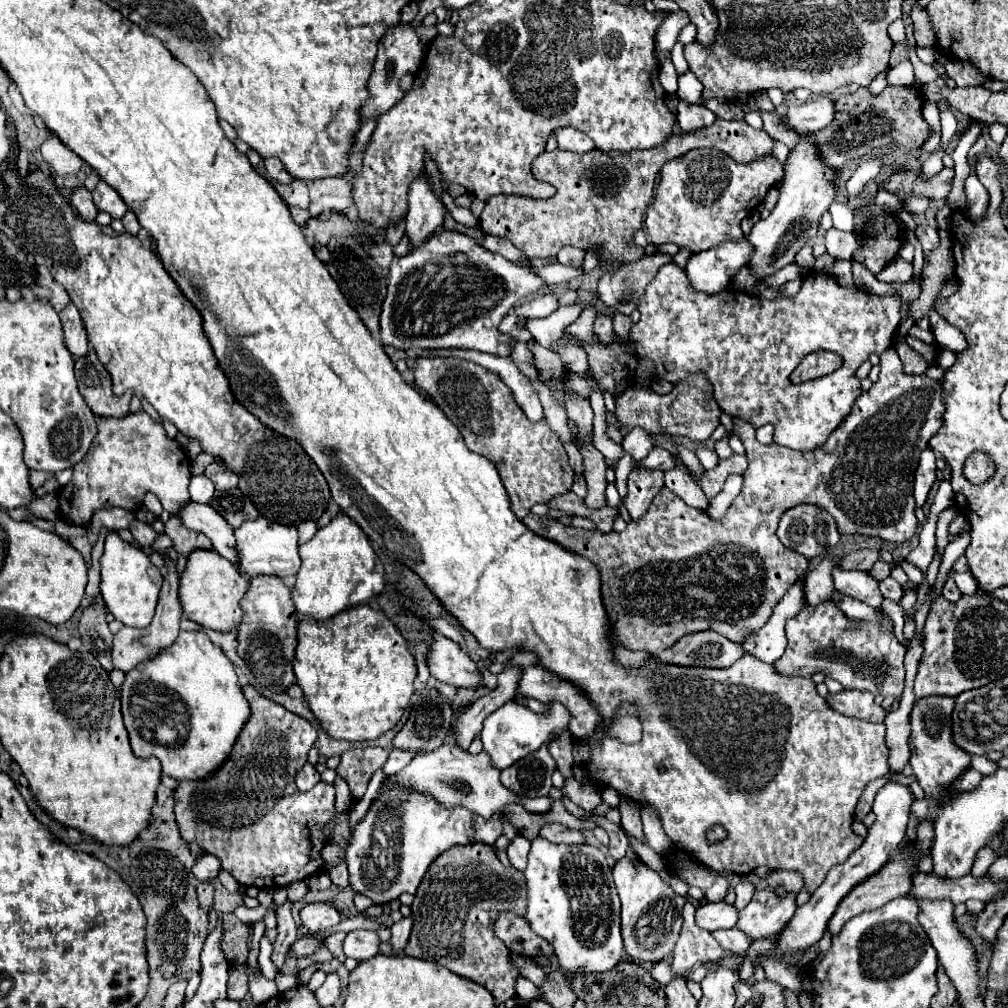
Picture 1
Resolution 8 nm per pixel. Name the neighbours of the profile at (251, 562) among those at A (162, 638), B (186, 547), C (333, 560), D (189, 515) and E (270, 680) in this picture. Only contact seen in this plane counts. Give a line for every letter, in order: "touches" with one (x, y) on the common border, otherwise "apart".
A: apart
B: apart
C: touches (299, 557)
D: touches (236, 548)
E: touches (268, 574)

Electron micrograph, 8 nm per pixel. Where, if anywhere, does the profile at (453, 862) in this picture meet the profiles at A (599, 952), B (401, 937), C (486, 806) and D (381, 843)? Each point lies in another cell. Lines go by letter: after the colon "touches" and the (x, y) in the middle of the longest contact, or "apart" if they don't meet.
A: touches (526, 892)
B: touches (410, 934)
C: apart
D: touches (448, 851)

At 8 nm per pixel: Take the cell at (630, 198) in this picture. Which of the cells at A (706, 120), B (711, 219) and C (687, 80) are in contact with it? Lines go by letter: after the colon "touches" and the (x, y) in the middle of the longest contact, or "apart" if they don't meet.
A: touches (701, 129)
B: touches (684, 155)
C: apart

